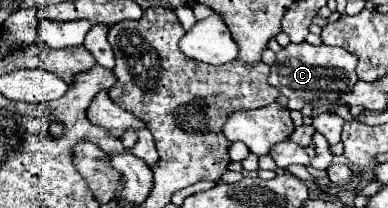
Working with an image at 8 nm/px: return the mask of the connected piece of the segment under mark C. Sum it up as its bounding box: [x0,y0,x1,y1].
[268,43,358,109]

